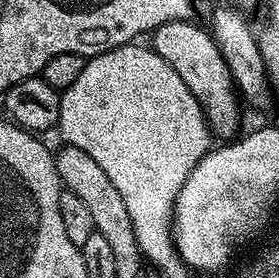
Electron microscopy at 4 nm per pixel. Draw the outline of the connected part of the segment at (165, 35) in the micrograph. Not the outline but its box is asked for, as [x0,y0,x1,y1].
[148,20,240,140]

